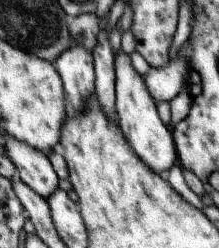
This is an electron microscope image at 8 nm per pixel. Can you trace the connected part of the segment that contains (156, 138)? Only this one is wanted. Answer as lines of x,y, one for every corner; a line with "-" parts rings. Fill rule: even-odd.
119,49
114,55
115,65
115,94
118,121
125,141
135,151
135,155
157,175
162,176
168,172
175,163
178,163
177,151
170,127
163,124
159,118
155,102
151,99
143,76
135,71
131,65
131,57

